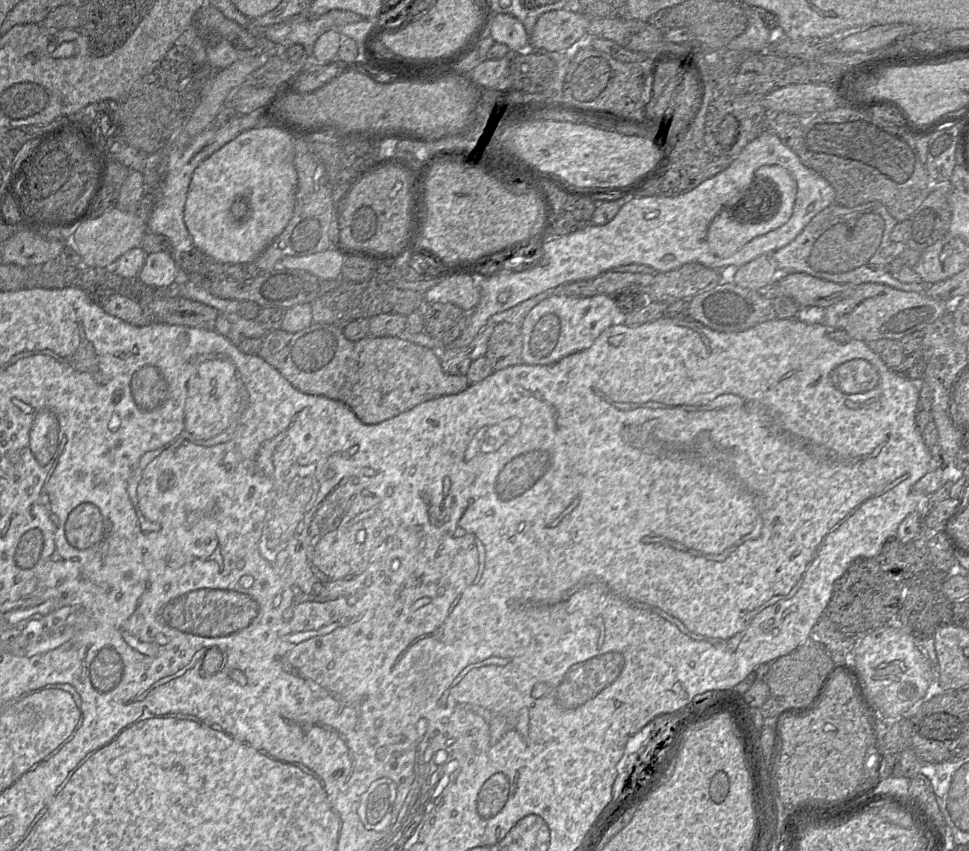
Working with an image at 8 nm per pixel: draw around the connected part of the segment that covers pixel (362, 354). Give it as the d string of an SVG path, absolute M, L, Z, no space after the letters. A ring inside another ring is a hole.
M278 307L260 309L254 321L268 332L262 338L262 348L258 355L277 369L298 391L342 401L365 425L379 424L422 402L444 395L458 394L469 386L466 375L450 375L443 371L439 350L412 343L403 336L368 336L358 341L350 341L345 337L343 328L323 323L312 323L295 333L286 332L280 329L286 310Z

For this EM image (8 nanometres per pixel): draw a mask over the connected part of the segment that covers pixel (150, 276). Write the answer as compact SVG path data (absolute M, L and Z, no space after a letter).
M169 251L147 254L145 264L137 279L148 287L173 287L177 265Z

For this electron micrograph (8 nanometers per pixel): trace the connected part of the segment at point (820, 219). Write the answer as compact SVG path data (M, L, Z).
M876 201L851 208L834 203L818 213L792 242L771 254L778 277L779 274L805 273L837 284L877 283L902 291L924 292L928 285L923 281L902 283L887 271L887 265L906 248L903 243L890 239L897 223L887 208Z

